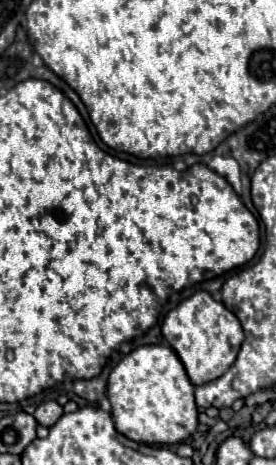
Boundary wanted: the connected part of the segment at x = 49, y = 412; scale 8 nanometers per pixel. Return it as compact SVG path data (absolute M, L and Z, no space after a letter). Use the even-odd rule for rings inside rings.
M55 401L39 405L37 411L35 411L35 419L43 427L53 427L53 423L57 423L57 419L61 415L63 415L63 407L59 403L55 403Z

